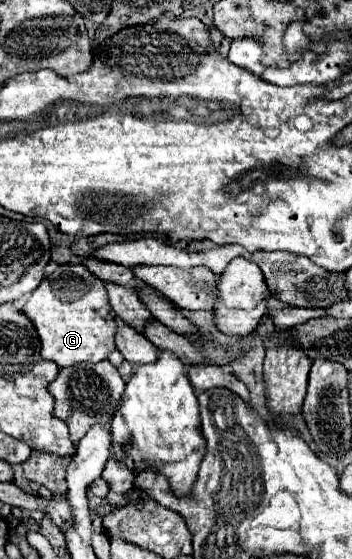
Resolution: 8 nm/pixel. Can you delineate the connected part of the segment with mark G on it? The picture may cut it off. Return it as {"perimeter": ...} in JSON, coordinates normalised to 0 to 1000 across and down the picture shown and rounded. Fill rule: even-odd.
{"perimeter":[[[162,474],[162,481],[116,503],[111,517],[88,524],[60,560],[71,560],[105,589],[122,617],[116,639],[156,646],[168,657],[293,646],[327,621],[327,574],[298,510],[236,474]]]}

